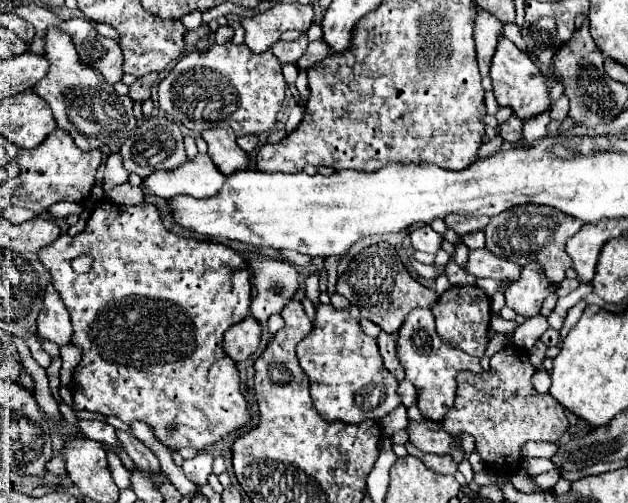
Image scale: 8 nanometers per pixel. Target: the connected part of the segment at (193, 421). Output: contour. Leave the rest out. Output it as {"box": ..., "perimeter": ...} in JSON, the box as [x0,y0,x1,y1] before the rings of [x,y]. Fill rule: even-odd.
{"box":[40,199,252,453],"perimeter":[[[108,199],[104,201],[96,201],[92,215],[84,227],[82,233],[78,233],[76,237],[70,235],[60,235],[52,245],[46,245],[44,249],[40,249],[40,261],[42,265],[50,271],[52,275],[52,285],[56,287],[56,291],[60,293],[66,309],[70,311],[70,319],[72,319],[72,345],[82,349],[82,361],[74,367],[72,371],[72,381],[74,381],[74,389],[72,389],[72,409],[74,411],[92,411],[92,413],[102,413],[104,417],[118,417],[120,421],[132,425],[134,421],[144,421],[150,431],[154,433],[154,437],[170,447],[170,449],[182,449],[182,447],[194,447],[200,453],[208,451],[214,443],[222,441],[226,435],[230,435],[232,431],[244,427],[250,423],[252,415],[248,411],[248,403],[244,399],[244,395],[240,393],[240,373],[236,367],[236,361],[232,361],[232,357],[228,357],[228,353],[224,353],[224,331],[236,323],[240,323],[244,317],[248,317],[248,309],[250,309],[250,297],[252,297],[252,285],[250,285],[250,273],[246,269],[244,259],[230,247],[222,245],[222,243],[208,243],[208,241],[198,241],[198,239],[188,239],[188,237],[180,237],[170,233],[160,217],[160,209],[152,203],[138,203],[138,205],[118,205],[112,203]],[[78,255],[92,255],[94,257],[94,265],[88,273],[78,275],[74,273],[70,261]],[[168,425],[174,425],[176,431],[170,433]]]}

